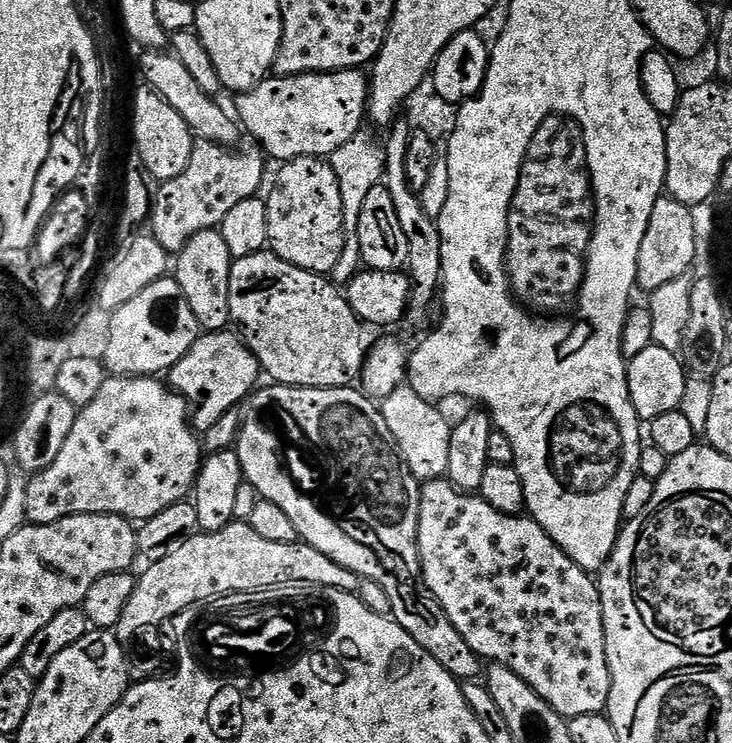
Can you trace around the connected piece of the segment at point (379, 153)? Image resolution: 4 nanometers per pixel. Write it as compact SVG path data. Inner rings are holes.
M361 130L356 132L354 138L350 138L349 142L343 143L338 150L332 152L328 157L328 161L334 170L335 177L338 178L339 190L342 193L344 232L342 257L339 258L339 262L330 274L330 278L334 284L346 286L362 266L358 221L361 218L362 205L366 202L370 190L383 181L385 168L384 147L380 142L377 143L367 130Z

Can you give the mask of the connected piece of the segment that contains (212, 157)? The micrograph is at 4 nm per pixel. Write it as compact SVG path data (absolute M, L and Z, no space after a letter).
M196 140L192 146L186 170L178 178L170 178L155 189L150 213L151 235L156 237L170 254L179 254L195 232L216 228L238 206L238 202L255 197L264 184L264 160L259 147L251 146L245 152L232 152L231 147Z

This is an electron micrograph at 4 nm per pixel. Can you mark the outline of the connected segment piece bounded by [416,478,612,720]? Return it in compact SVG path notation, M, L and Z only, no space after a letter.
M446 478L426 480L420 485L416 549L420 555L420 569L424 575L424 585L430 590L433 598L440 603L446 618L450 618L454 630L458 630L458 634L462 634L462 638L466 638L466 646L470 646L470 650L474 650L474 654L478 654L481 661L504 664L510 670L514 670L514 674L518 674L518 678L522 678L522 682L526 682L526 686L530 686L530 690L534 690L534 694L538 694L538 698L545 700L559 716L568 720L578 718L582 714L601 714L607 709L612 683L610 682L610 666L606 662L604 619L602 618L602 602L597 581L585 568L575 564L549 538L546 530L542 530L542 526L538 526L536 520L524 514L519 516L502 514L498 510L494 510L494 506L487 504L479 494L461 492Z

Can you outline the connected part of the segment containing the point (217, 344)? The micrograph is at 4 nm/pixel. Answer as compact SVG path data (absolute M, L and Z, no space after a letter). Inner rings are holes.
M235 331L204 332L197 336L194 346L167 373L166 380L173 392L179 392L188 402L190 419L197 433L204 433L231 408L243 405L257 387L256 375L262 369L256 355L244 347Z

